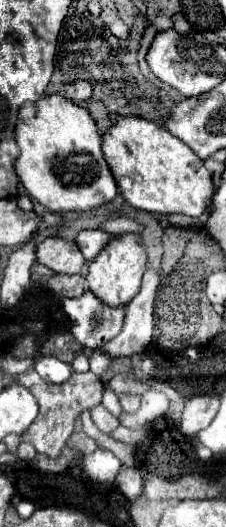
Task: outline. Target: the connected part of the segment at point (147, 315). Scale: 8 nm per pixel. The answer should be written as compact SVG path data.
M148 270L144 274L140 292L126 306L122 332L106 344L98 346L98 352L108 356L132 356L150 344L154 336L154 298L160 278L160 270Z

